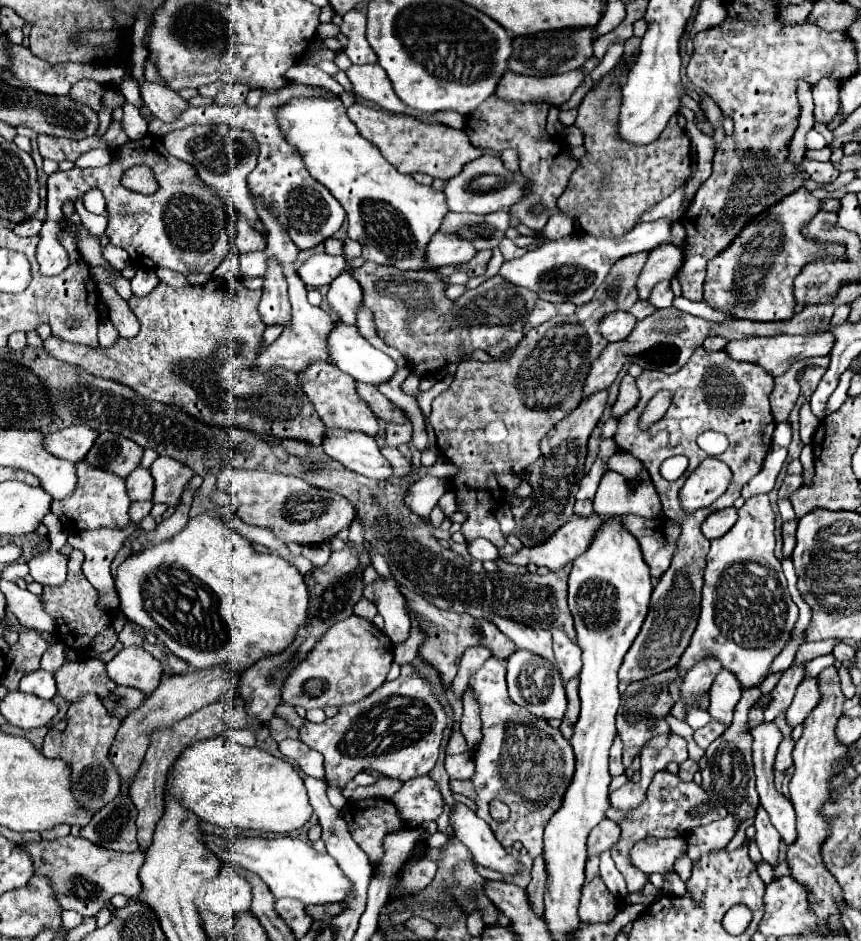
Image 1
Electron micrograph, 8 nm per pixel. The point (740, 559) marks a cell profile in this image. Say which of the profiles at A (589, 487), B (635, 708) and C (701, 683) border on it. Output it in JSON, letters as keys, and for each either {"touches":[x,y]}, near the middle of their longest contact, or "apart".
{"A":"apart","B":{"touches":[678,671]},"C":{"touches":[703,659]}}

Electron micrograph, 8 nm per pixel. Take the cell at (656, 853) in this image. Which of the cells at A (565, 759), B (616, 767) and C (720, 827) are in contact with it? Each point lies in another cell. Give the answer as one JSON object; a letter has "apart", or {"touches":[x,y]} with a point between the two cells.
{"A":"apart","B":"apart","C":{"touches":[687,844]}}

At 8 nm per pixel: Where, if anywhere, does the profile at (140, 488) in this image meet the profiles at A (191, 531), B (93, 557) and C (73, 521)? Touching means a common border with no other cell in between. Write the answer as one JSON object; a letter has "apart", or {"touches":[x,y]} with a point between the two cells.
{"A":"apart","B":"apart","C":{"touches":[126,490]}}

